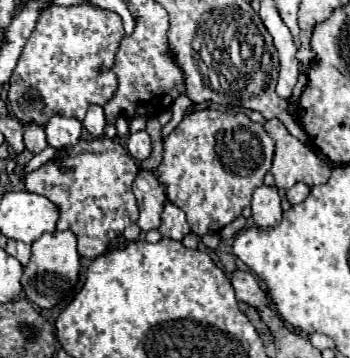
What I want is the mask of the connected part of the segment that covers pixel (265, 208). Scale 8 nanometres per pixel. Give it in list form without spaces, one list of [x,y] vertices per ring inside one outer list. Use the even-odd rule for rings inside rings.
[[[260,185],[252,197],[252,217],[258,227],[272,227],[282,219],[282,195],[278,187]]]

